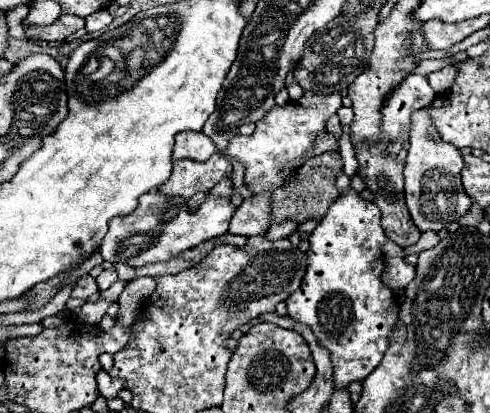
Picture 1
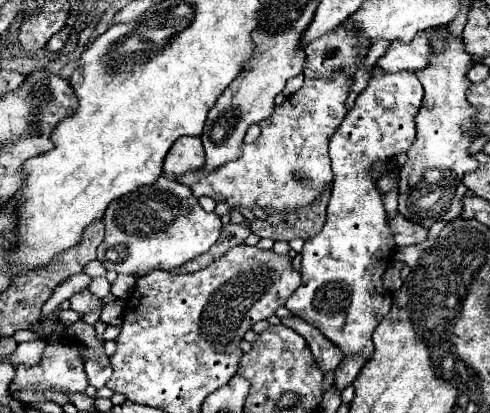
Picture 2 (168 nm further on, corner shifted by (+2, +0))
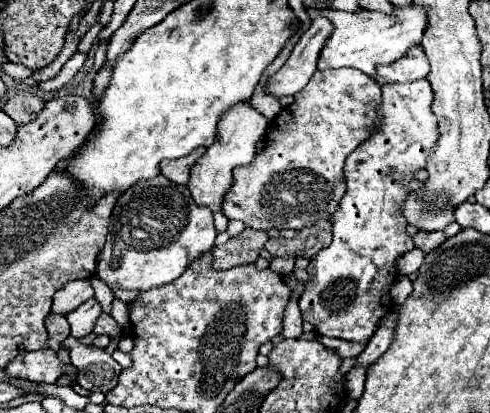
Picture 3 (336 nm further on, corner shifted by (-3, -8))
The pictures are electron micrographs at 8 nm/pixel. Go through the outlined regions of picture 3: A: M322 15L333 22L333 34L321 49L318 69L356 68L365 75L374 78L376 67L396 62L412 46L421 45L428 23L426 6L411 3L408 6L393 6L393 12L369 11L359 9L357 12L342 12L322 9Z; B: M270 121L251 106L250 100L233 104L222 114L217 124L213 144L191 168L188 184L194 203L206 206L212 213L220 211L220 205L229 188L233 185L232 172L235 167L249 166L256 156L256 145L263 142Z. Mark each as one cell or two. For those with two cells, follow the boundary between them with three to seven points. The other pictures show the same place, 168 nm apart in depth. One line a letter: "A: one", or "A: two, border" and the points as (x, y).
A: one
B: one

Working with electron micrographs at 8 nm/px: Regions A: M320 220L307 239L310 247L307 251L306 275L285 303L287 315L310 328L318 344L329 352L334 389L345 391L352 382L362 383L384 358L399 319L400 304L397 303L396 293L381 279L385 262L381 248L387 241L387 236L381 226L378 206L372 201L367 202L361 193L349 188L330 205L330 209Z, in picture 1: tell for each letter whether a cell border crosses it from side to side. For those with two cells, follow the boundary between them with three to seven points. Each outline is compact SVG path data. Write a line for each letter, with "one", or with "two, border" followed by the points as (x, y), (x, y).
A: one

